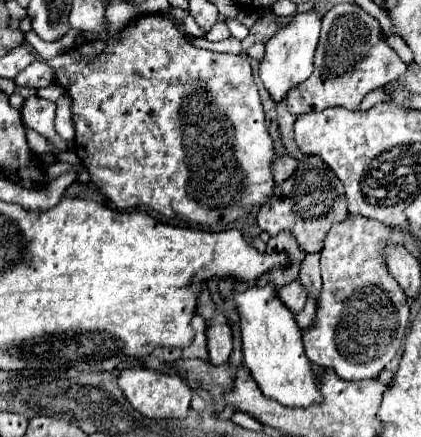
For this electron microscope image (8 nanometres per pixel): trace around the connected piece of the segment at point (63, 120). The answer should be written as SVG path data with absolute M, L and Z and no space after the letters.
M65 94L56 102L57 133L63 135L64 140L72 140L73 133L75 133L73 121L71 121L71 113L69 113L69 105L71 105L71 98Z

